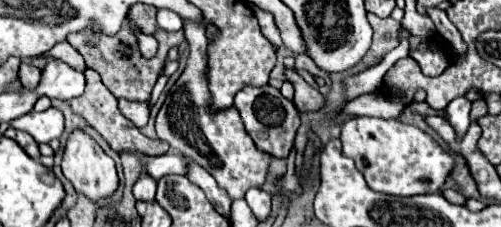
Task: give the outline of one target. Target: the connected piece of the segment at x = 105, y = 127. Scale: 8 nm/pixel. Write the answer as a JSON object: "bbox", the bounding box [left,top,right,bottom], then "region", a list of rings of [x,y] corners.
{"bbox":[70,68,170,156],"region":[[[86,68],[84,76],[86,76],[86,90],[82,96],[78,96],[70,102],[72,110],[76,114],[80,114],[82,118],[86,118],[88,124],[92,128],[96,128],[114,150],[118,150],[118,152],[120,150],[136,150],[136,152],[146,152],[146,156],[162,156],[168,152],[170,146],[166,142],[144,136],[132,122],[122,115],[118,108],[118,100],[106,90],[106,86],[102,86],[101,78],[94,70]]]}

